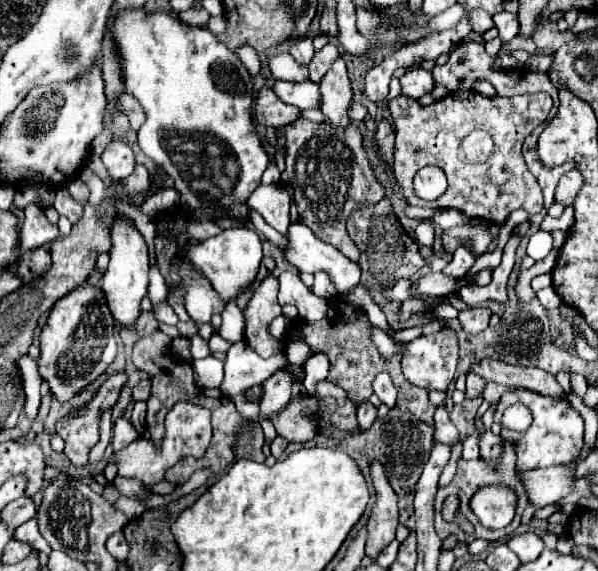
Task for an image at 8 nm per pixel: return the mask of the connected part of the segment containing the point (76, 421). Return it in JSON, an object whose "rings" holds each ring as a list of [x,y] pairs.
{"rings":[[[125,372],[111,374],[85,410],[57,422],[57,434],[65,440],[65,456],[73,466],[81,468],[87,464],[89,450],[99,442],[99,418],[103,410],[115,404],[125,380]]]}

